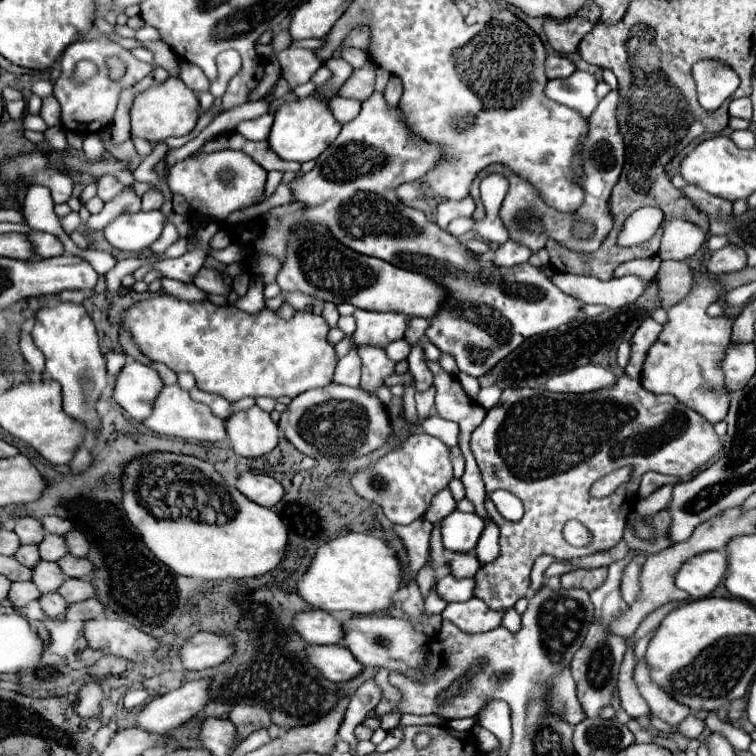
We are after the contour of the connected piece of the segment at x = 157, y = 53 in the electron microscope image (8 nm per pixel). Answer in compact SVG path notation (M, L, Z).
M153 40L153 42L141 42L143 48L153 52L153 64L165 68L169 74L179 76L181 74L181 64L177 62L177 54L161 40Z

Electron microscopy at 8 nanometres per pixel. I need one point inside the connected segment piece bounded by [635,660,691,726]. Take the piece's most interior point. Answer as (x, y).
(662, 706)

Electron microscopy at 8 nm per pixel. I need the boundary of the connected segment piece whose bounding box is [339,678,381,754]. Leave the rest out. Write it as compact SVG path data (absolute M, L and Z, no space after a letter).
M375 678L363 682L361 688L353 694L351 704L347 708L347 714L345 714L345 720L343 720L341 728L339 728L341 740L351 744L351 754L355 754L355 748L357 748L357 740L353 736L355 726L365 720L367 712L371 712L379 700L381 700L381 688L377 686Z

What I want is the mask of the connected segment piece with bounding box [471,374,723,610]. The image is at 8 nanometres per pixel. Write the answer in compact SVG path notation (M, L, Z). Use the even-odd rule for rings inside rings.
M623 374L611 388L577 396L533 388L507 388L499 404L487 412L481 426L473 432L471 450L479 464L487 494L501 488L521 500L527 498L519 522L507 522L495 510L491 498L487 496L485 500L487 514L501 530L501 550L497 560L481 564L477 570L473 596L481 598L491 610L509 610L527 594L535 558L543 554L557 560L583 558L601 552L601 546L609 550L623 538L627 514L637 502L637 488L645 472L653 470L687 478L721 452L723 444L701 414L677 402L673 396L645 392L639 380ZM621 466L635 468L631 480L621 484L607 498L591 498L591 484ZM569 520L579 520L589 528L593 534L589 546L575 548L565 542L563 526Z

